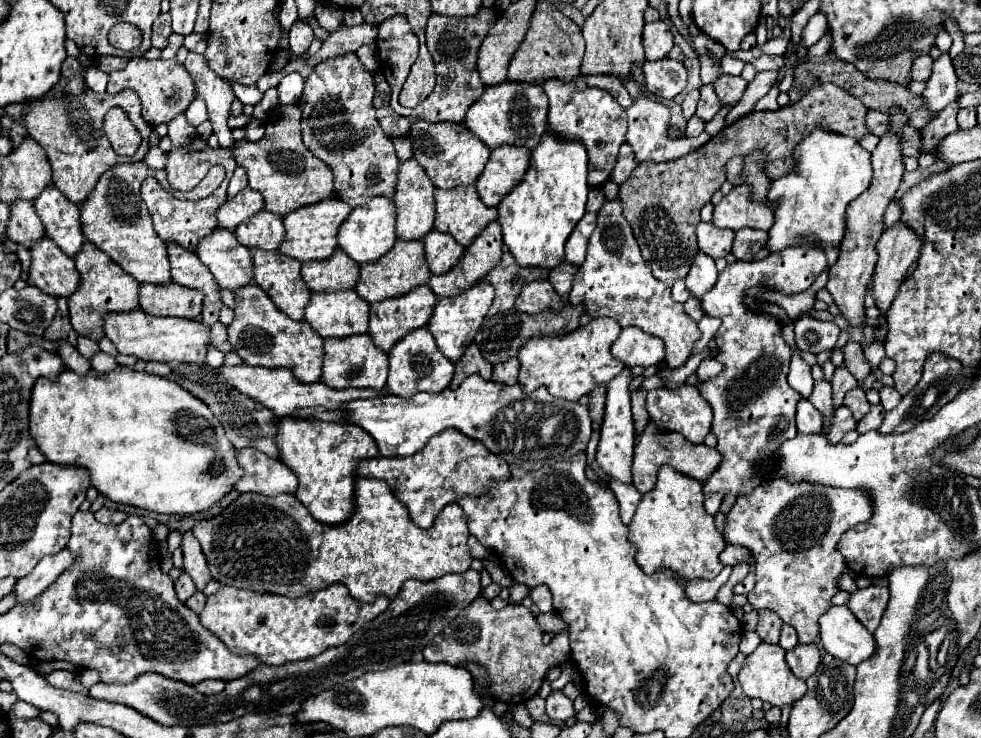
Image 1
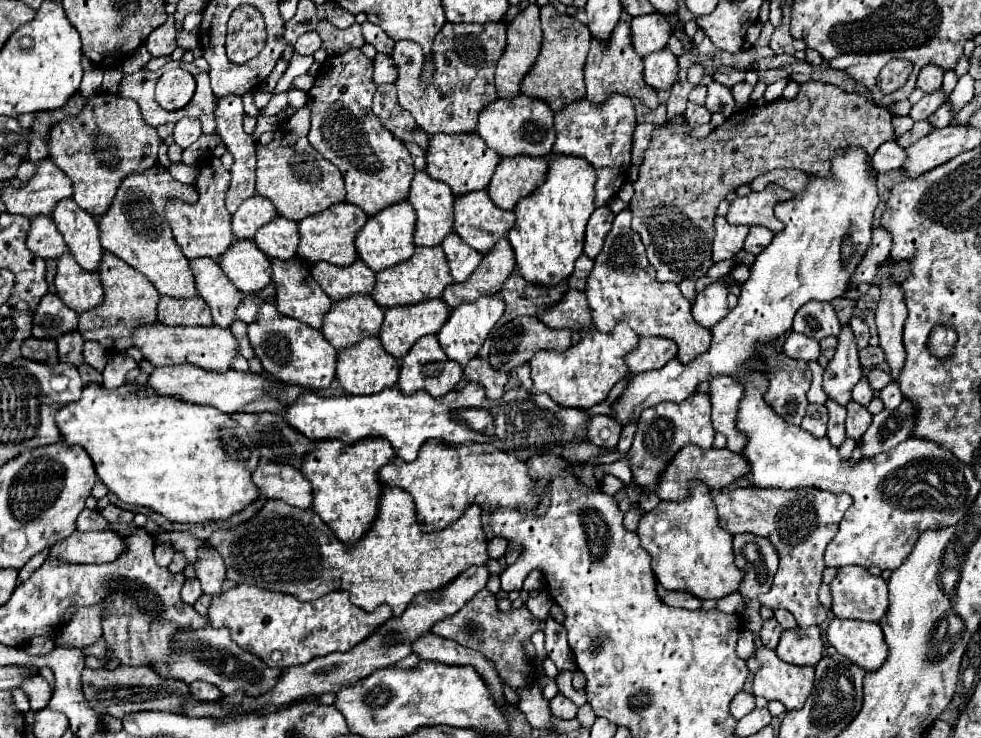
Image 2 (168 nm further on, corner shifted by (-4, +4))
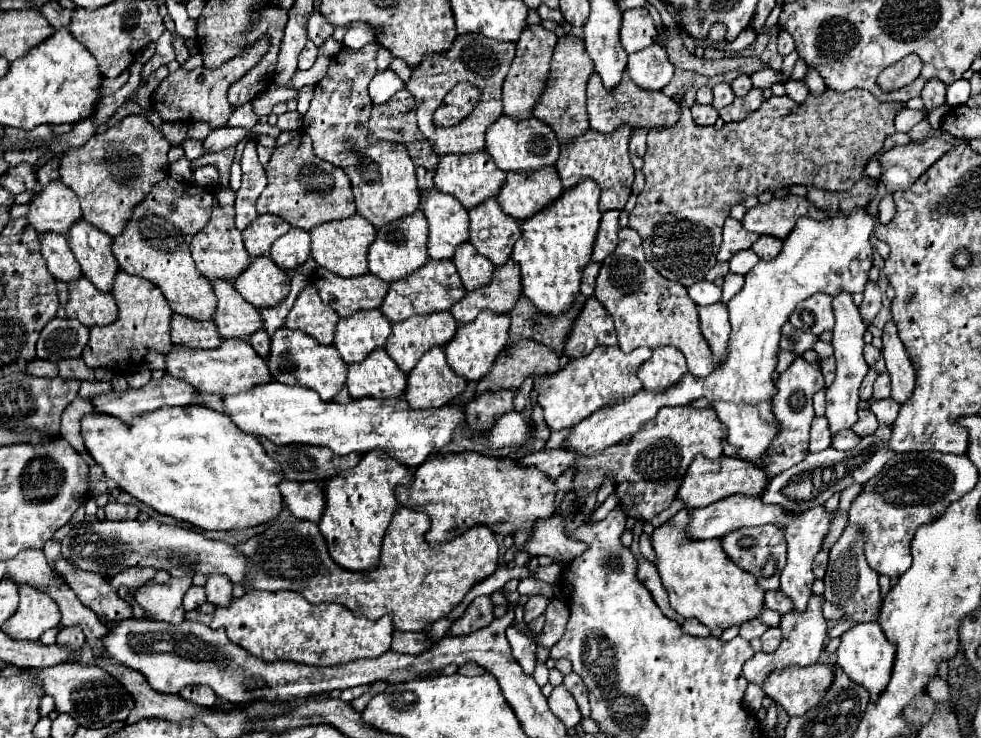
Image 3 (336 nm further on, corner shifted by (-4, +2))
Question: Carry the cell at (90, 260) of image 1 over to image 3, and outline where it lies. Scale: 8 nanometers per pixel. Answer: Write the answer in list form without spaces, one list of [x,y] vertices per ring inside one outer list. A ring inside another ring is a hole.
[[[119,271],[115,275],[113,283],[113,297],[117,301],[119,313],[117,319],[109,325],[93,325],[89,329],[89,343],[83,349],[83,359],[89,367],[109,367],[115,371],[127,373],[129,369],[137,367],[141,359],[145,357],[147,349],[155,349],[159,353],[167,353],[171,349],[171,339],[169,339],[169,321],[171,321],[171,307],[165,301],[163,293],[153,285],[151,281],[129,275],[125,271]]]

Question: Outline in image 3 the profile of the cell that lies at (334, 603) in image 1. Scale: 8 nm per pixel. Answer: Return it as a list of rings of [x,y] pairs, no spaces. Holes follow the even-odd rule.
[[[249,591],[227,607],[215,607],[211,629],[223,627],[233,643],[255,657],[271,661],[295,661],[305,665],[339,665],[355,659],[379,657],[391,647],[393,621],[389,615],[371,621],[355,617],[345,605],[311,605],[297,591]]]

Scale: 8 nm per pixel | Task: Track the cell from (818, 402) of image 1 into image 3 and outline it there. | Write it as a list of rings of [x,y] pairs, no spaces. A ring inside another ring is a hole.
[[[845,429],[841,433],[835,433],[831,439],[833,439],[831,441],[831,447],[837,449],[837,451],[849,451],[849,449],[853,449],[859,443],[859,437],[851,429]]]

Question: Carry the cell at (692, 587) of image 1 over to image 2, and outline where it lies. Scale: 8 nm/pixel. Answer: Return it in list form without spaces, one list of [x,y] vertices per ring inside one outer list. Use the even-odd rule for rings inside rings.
[[[657,585],[657,595],[661,597],[663,603],[667,603],[669,607],[681,607],[681,609],[689,609],[689,611],[695,611],[701,607],[701,599],[689,595],[689,593],[673,593],[673,591],[667,591],[663,589],[661,585]]]

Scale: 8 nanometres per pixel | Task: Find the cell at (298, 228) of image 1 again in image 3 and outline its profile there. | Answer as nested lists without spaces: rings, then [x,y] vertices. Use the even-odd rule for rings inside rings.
[[[355,213],[349,219],[335,219],[329,223],[323,223],[311,233],[311,257],[325,269],[341,275],[341,277],[357,277],[367,273],[367,249],[373,243],[375,237],[375,227],[365,221],[359,213]]]

